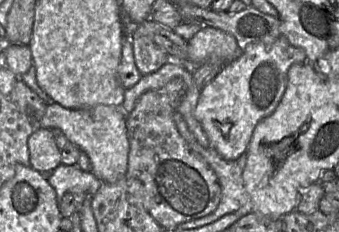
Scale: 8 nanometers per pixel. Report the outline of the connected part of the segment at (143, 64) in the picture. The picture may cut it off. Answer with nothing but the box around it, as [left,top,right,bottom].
[131,36,169,75]

